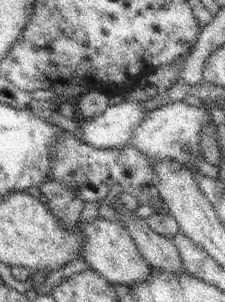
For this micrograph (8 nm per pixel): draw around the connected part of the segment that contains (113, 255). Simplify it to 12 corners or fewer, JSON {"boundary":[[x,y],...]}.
{"boundary":[[120,221],[79,222],[81,259],[110,283],[143,282],[152,266]]}

